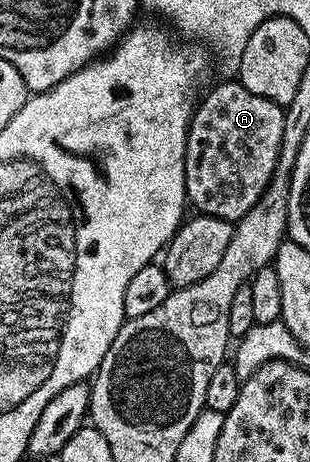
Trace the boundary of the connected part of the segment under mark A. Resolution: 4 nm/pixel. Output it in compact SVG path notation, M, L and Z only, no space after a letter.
M239 82L224 83L228 84L220 84L208 93L205 91L195 105L192 121L188 124L184 173L187 203L191 207L193 204L197 213L235 222L241 220L262 198L266 186L272 181L282 146L284 108L266 98L258 98L258 94L250 94L250 90L246 90Z

